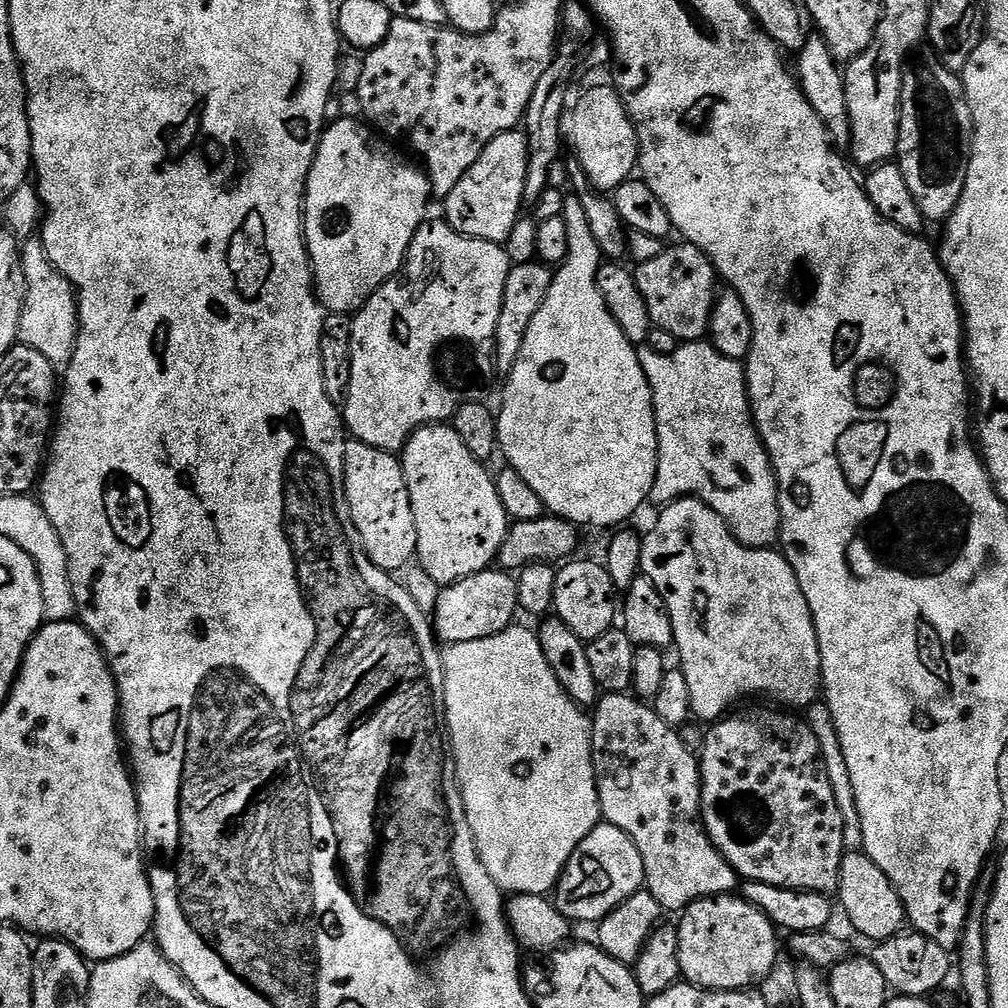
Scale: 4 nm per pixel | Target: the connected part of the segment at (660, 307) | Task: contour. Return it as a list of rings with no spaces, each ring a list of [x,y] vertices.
[[[687,242],[679,243],[673,248],[665,247],[650,261],[637,263],[634,268],[636,281],[646,300],[646,310],[650,310],[654,328],[674,334],[678,342],[700,342],[708,336],[712,307],[718,295],[716,267],[702,249]]]

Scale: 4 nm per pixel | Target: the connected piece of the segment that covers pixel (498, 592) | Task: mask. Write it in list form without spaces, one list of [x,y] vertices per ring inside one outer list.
[[[503,570],[479,572],[470,578],[462,578],[458,582],[441,587],[436,596],[436,609],[430,612],[430,623],[433,633],[441,645],[474,642],[478,638],[490,638],[499,632],[513,627],[515,616],[518,616],[518,590],[516,576]]]

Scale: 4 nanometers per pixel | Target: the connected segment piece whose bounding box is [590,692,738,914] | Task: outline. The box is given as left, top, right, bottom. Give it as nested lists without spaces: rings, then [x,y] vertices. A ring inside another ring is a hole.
[[[610,692],[601,695],[594,705],[590,719],[592,721],[592,761],[596,771],[600,814],[607,823],[618,826],[618,830],[622,830],[622,834],[629,836],[634,842],[634,846],[638,846],[638,854],[642,854],[646,891],[659,902],[665,913],[673,912],[673,914],[683,912],[695,900],[703,900],[706,896],[726,896],[735,893],[738,888],[736,871],[732,869],[730,862],[726,862],[726,858],[722,858],[722,854],[718,854],[718,850],[712,845],[708,835],[704,833],[703,824],[700,823],[700,762],[697,753],[691,752],[684,745],[684,740],[680,737],[681,733],[677,729],[671,728],[666,722],[662,722],[662,718],[658,718],[655,707],[651,703],[628,692]]]

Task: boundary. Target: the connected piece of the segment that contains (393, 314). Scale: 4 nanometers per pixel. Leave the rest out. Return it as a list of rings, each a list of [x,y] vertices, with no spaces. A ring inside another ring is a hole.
[[[443,218],[425,219],[422,227],[414,234],[414,242],[410,242],[408,256],[404,264],[391,276],[380,289],[375,292],[364,307],[355,313],[352,322],[352,357],[350,358],[350,386],[348,397],[342,405],[342,419],[351,439],[366,442],[366,446],[374,446],[383,452],[399,453],[404,443],[422,426],[442,424],[451,421],[452,417],[464,404],[475,400],[483,401],[484,388],[480,384],[456,384],[460,375],[488,376],[496,372],[496,331],[498,330],[498,314],[502,314],[502,294],[506,294],[506,278],[512,269],[512,262],[503,244],[486,242],[478,238],[470,238],[458,234],[448,221]]]

